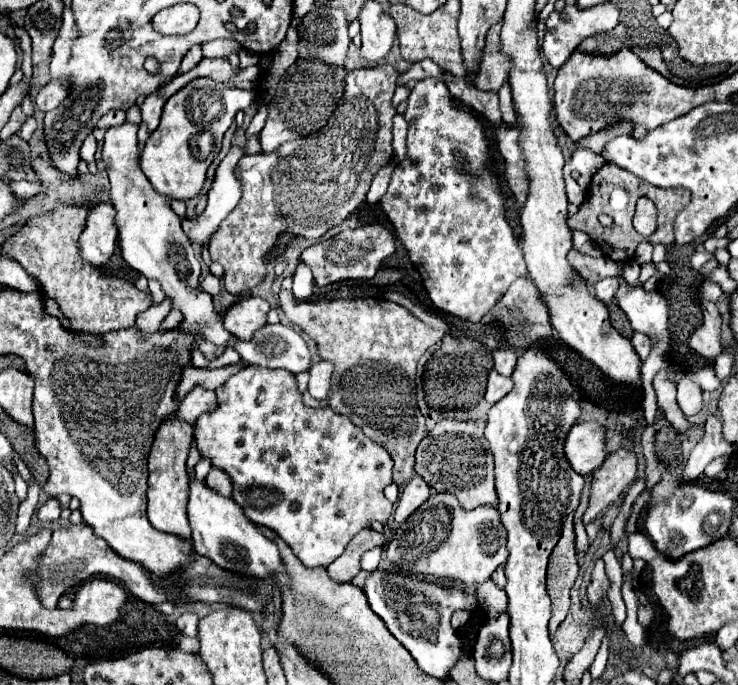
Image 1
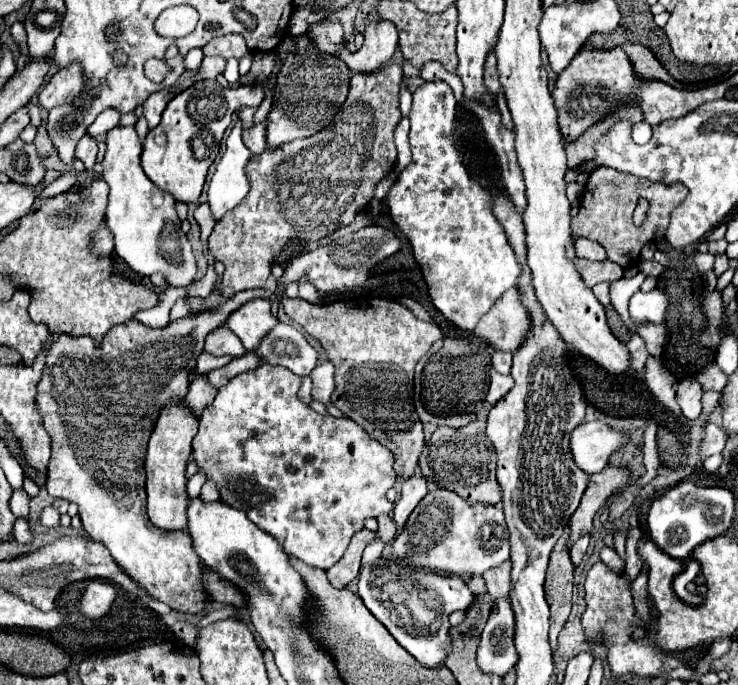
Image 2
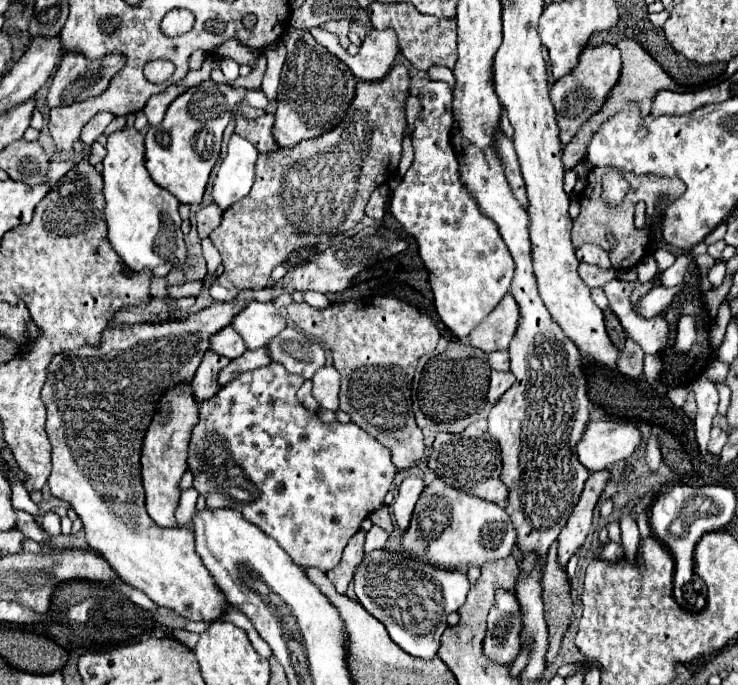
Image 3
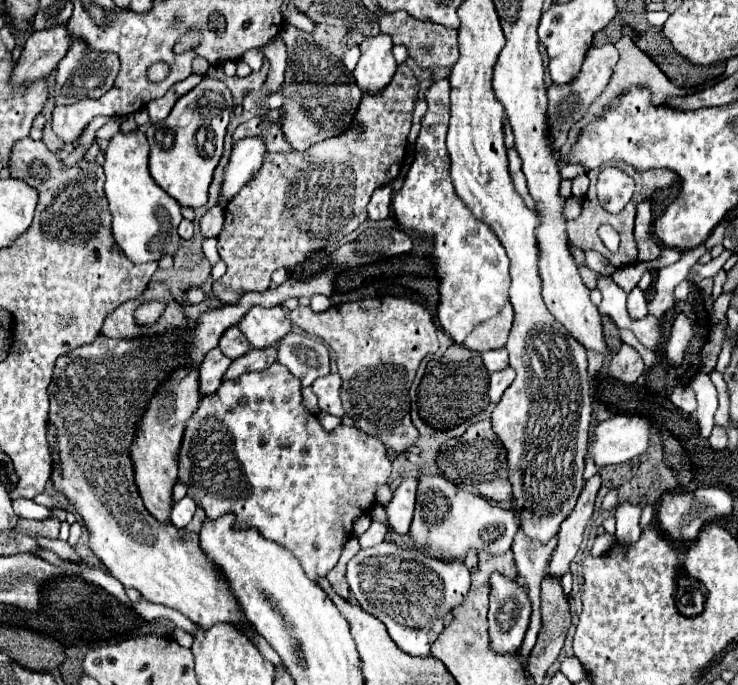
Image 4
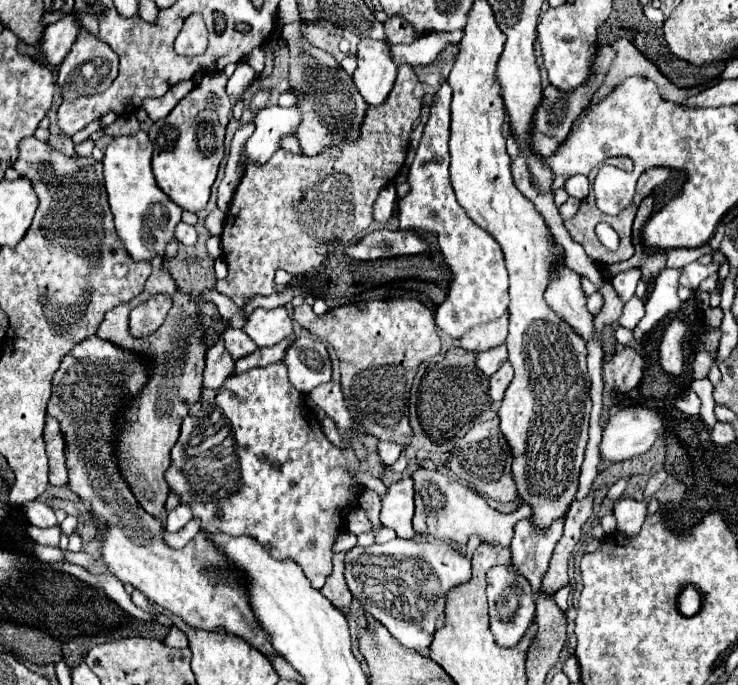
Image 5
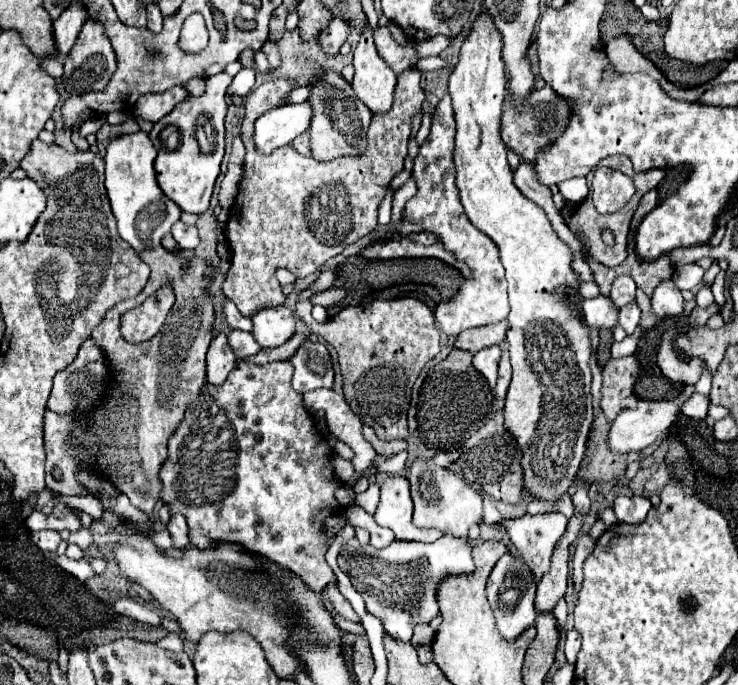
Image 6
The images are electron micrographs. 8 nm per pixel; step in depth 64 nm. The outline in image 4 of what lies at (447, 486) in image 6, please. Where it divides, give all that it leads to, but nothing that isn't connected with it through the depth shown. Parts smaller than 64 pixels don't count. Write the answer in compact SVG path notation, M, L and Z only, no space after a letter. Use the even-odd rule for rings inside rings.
M418 476L416 512L410 538L416 548L424 548L424 552L432 552L432 556L440 556L440 560L464 560L470 548L476 552L488 550L492 554L506 552L512 546L512 536L516 534L518 522L518 512L494 506L486 498L450 484L444 476Z

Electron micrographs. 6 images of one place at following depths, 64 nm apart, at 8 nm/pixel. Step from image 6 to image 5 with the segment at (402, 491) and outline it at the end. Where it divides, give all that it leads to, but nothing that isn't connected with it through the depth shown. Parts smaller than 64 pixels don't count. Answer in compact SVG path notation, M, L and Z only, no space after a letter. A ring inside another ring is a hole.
M400 478L386 488L382 496L380 522L386 528L392 528L398 538L416 538L418 532L412 528L414 514L414 488L412 478Z

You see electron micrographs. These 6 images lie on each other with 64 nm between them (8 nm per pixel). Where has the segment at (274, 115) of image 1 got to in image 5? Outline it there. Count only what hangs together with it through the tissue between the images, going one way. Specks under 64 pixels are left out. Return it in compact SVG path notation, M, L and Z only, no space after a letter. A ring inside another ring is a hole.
M293 22L282 27L281 37L290 42L290 84L298 94L298 108L304 112L304 124L300 124L300 132L296 138L304 154L318 156L326 146L340 146L348 142L356 142L360 138L360 128L366 116L366 102L356 92L352 78L336 64L336 60L324 52L306 44L300 38L300 24Z

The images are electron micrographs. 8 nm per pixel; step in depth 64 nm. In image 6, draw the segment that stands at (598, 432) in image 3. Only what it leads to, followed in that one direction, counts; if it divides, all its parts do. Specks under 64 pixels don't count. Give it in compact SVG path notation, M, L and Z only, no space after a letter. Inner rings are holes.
M686 386L682 394L678 394L676 398L672 398L670 402L644 402L640 400L640 404L634 408L626 408L624 412L620 412L620 416L614 420L612 428L610 428L610 438L608 444L614 452L640 452L646 446L650 446L656 438L660 438L678 418L682 404L694 394L694 386Z

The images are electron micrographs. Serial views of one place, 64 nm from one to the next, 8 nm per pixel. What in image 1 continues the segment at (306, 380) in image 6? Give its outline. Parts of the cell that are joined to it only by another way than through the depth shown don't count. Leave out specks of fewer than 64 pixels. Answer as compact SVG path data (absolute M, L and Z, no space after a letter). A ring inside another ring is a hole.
M266 324L250 342L236 342L244 362L264 368L286 368L292 374L308 372L312 354L304 338L290 326Z

